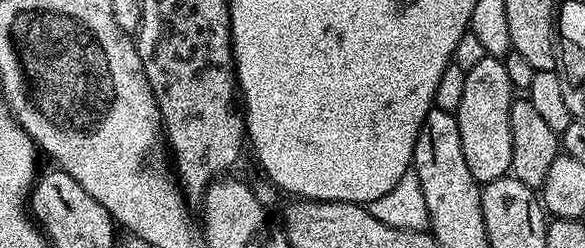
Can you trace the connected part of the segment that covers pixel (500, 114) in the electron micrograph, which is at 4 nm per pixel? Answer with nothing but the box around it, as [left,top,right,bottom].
[455,57,514,184]

